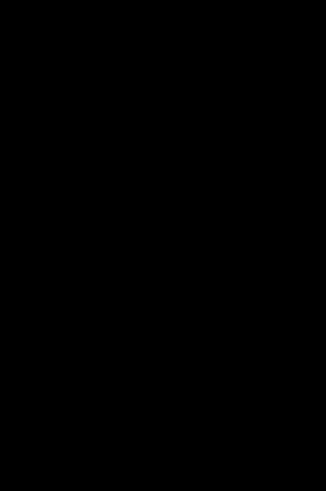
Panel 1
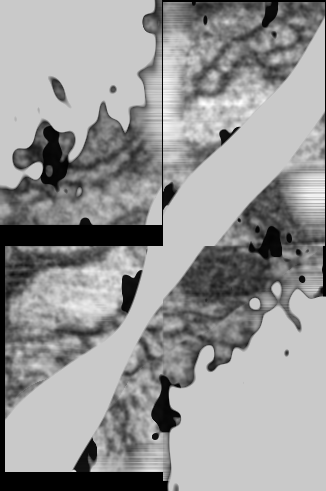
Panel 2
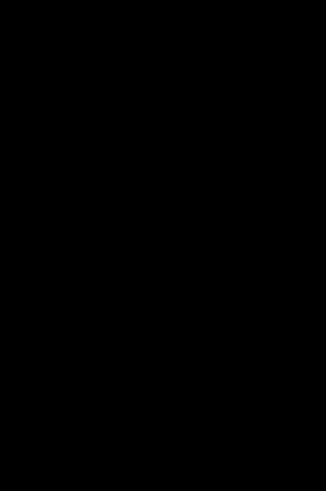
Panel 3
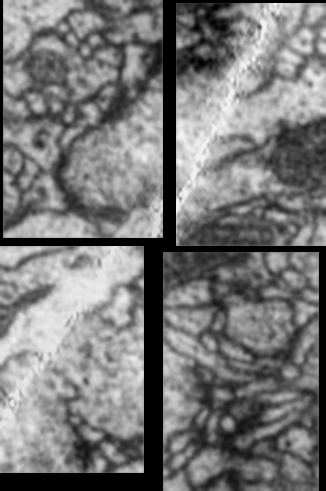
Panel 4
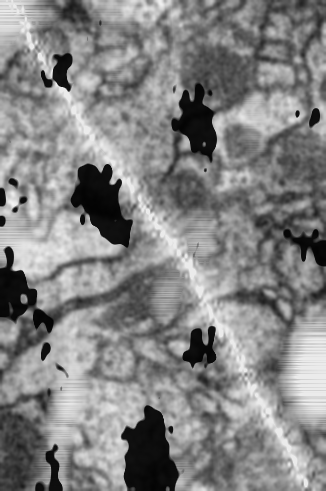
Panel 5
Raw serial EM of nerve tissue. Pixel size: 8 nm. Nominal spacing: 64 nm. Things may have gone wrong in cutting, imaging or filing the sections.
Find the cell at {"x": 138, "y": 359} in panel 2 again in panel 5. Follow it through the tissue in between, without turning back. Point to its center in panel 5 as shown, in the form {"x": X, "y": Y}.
{"x": 118, "y": 362}

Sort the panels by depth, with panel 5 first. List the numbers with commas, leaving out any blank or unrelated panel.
5, 4, 2

